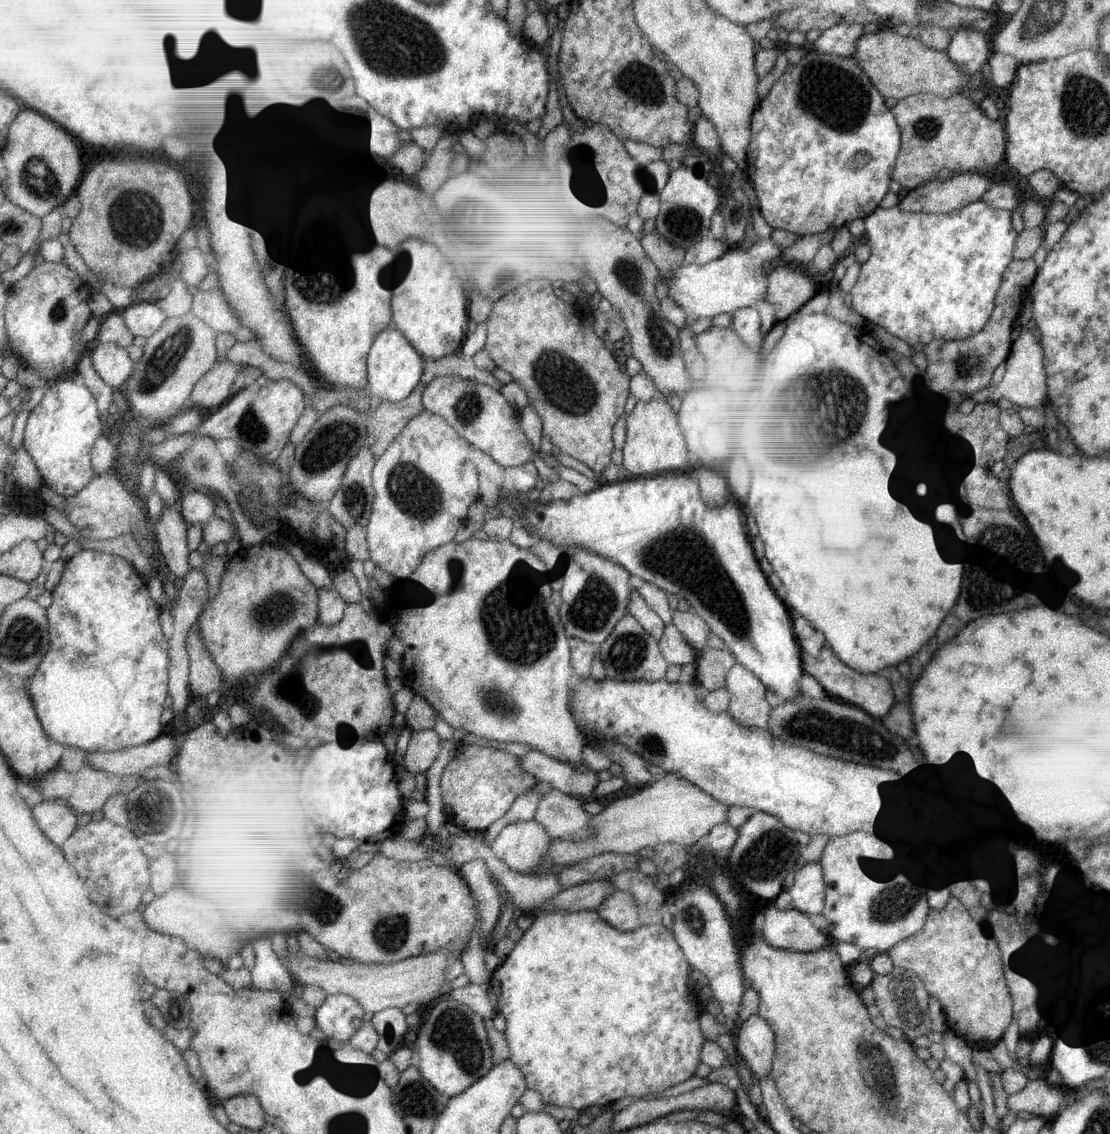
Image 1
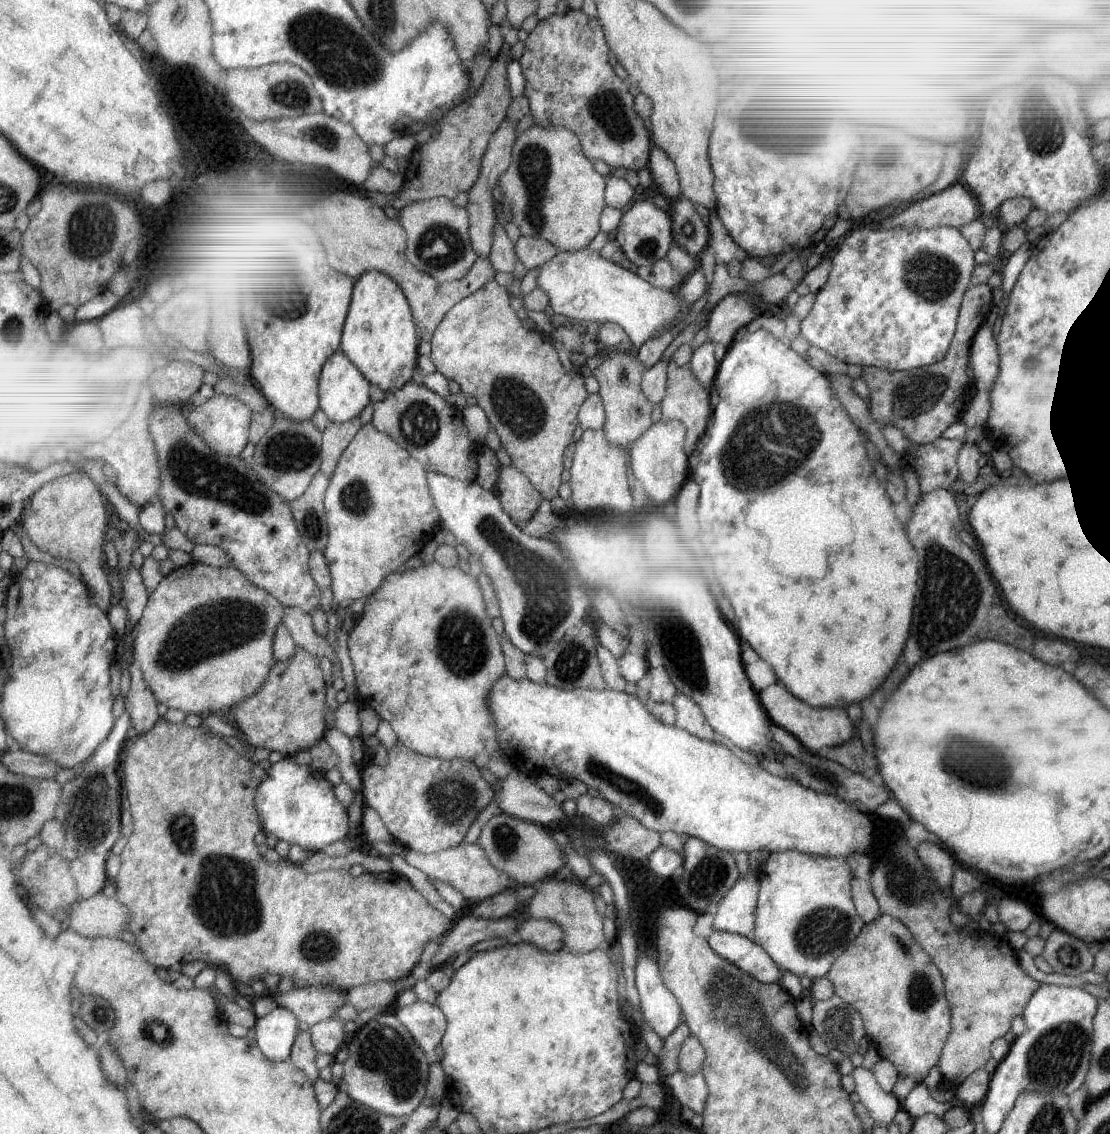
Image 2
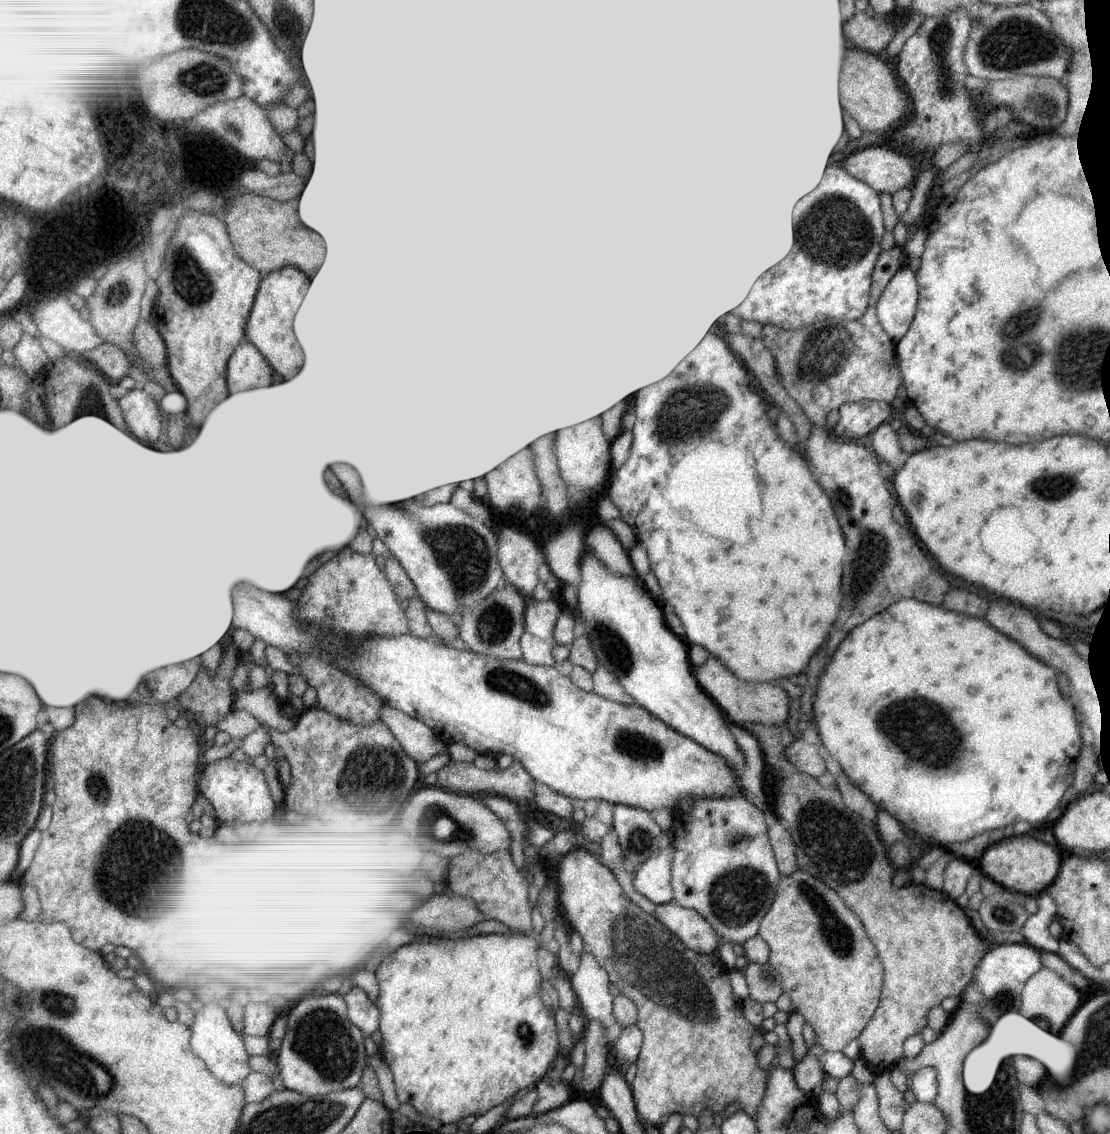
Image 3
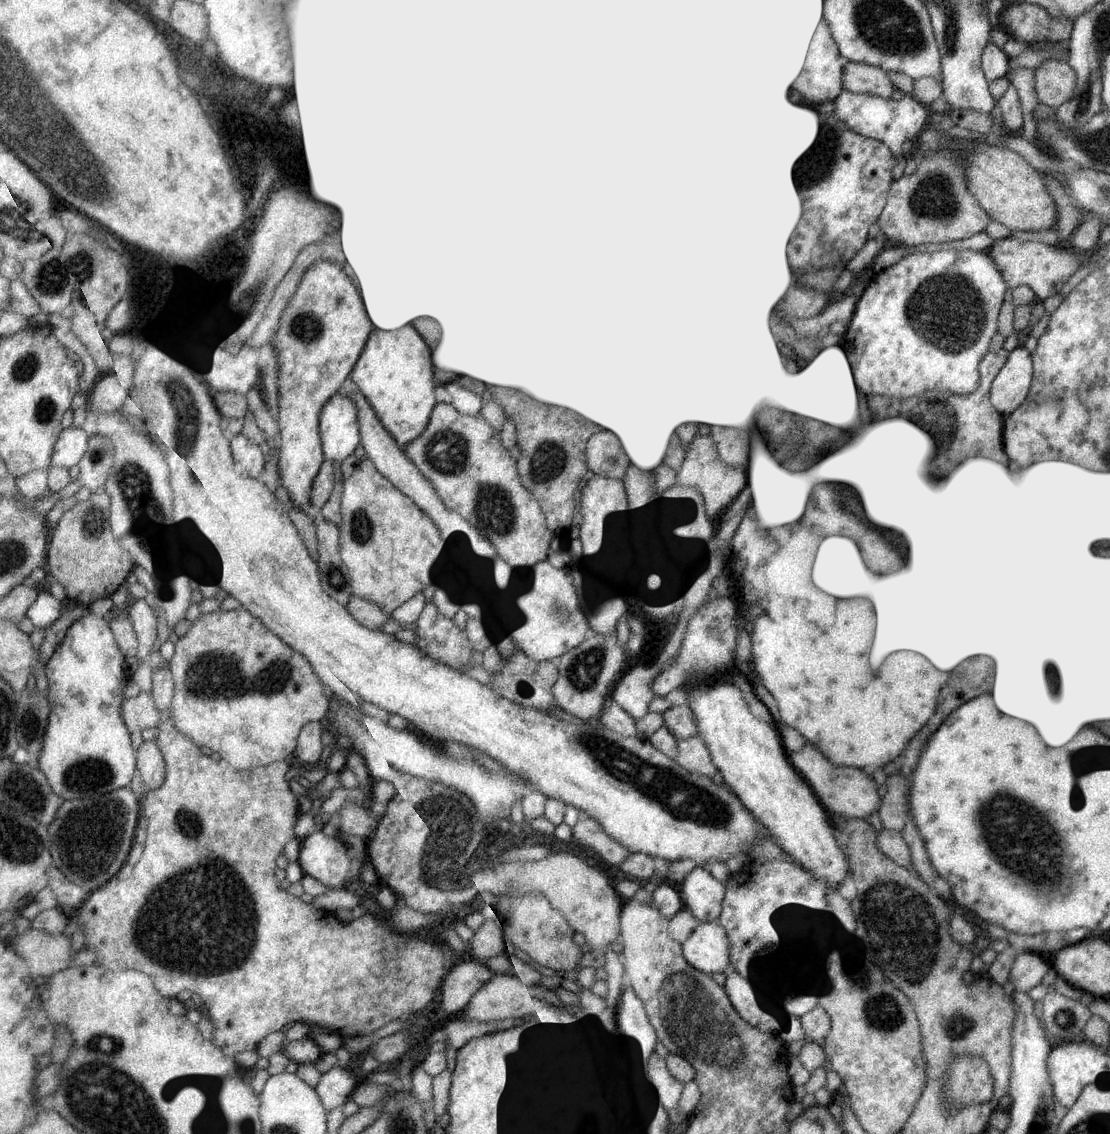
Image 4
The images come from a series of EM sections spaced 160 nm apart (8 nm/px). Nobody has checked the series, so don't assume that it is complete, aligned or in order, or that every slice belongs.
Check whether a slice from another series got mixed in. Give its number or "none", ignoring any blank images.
none

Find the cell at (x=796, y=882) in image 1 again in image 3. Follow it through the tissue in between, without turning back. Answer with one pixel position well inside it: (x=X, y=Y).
(x=653, y=880)

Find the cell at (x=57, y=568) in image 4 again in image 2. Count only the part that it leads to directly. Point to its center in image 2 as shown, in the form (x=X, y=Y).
(x=68, y=518)

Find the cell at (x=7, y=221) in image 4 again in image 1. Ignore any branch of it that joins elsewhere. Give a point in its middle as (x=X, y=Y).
(x=43, y=163)

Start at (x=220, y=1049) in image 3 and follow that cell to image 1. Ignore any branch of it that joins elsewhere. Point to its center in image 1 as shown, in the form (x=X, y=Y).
(x=340, y=1017)

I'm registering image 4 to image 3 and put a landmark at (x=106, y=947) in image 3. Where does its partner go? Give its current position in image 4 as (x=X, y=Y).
(x=189, y=1000)

